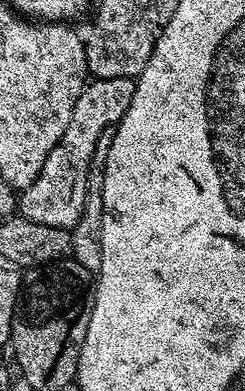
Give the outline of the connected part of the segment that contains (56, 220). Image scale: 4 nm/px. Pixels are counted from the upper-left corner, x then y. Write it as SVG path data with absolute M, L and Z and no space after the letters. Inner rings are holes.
M129 78L88 80L75 104L73 119L69 119L69 127L65 127L65 135L61 135L57 147L49 151L45 167L41 167L34 183L18 194L18 216L33 223L45 223L45 227L74 229L85 207L87 176L89 167L96 160L95 148L103 132L105 137L108 130L119 124L131 106L134 91L135 81Z

